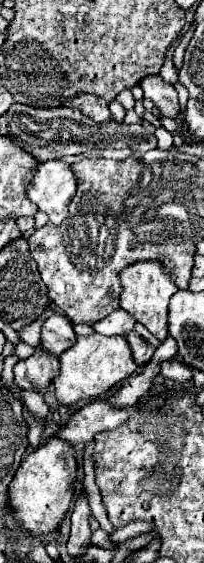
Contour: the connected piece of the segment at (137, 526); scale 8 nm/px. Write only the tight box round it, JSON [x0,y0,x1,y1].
[110,520,151,542]

